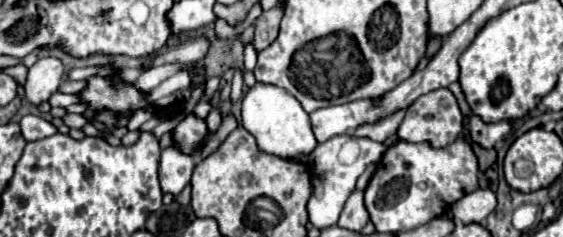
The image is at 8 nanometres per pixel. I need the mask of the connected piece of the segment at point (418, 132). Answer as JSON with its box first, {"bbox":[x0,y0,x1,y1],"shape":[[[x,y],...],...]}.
{"bbox":[396,88,464,148],"shape":[[[440,88],[440,90],[432,90],[424,96],[420,96],[406,110],[406,116],[404,116],[402,124],[398,126],[396,136],[398,136],[398,140],[404,140],[404,142],[428,142],[432,148],[446,148],[462,134],[462,120],[464,120],[464,116],[458,108],[454,94],[448,88]]]}

